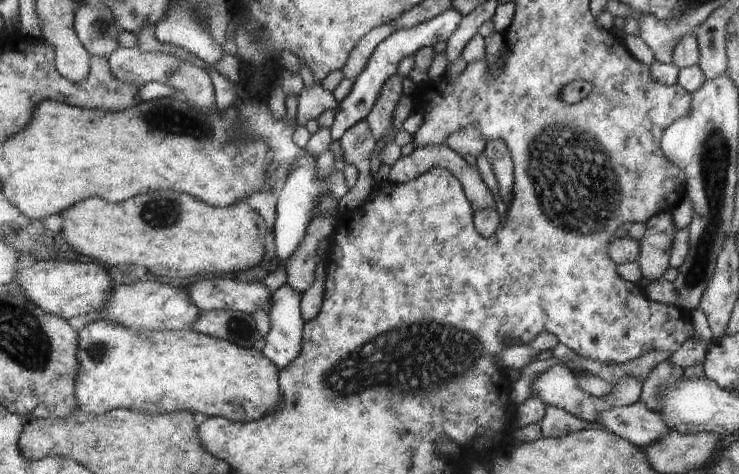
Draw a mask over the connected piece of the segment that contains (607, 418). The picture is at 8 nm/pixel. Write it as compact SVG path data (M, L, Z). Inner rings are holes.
M642 401L611 408L600 416L597 422L602 423L608 431L643 450L672 432L660 412L651 411Z

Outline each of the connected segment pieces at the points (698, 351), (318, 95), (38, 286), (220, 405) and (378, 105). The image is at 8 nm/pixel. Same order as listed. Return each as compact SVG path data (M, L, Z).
M699 308L690 313L692 324L695 325L696 337L687 340L678 351L669 356L667 361L673 367L685 369L687 366L703 364L708 346L714 342L706 315Z
M316 81L311 85L304 85L298 98L297 126L305 126L310 119L317 119L325 110L336 109L338 106L332 92L327 91L321 83Z
M42 260L33 267L22 269L16 275L15 282L46 312L70 320L76 316L86 316L92 311L103 310L102 306L112 296L110 273L107 268L95 260L84 260L84 262L80 260L76 262Z
M103 319L88 324L81 336L81 373L77 380L77 397L82 408L88 410L86 413L106 414L114 408L132 408L136 412L152 414L190 410L206 416L248 422L272 414L282 404L278 366L253 348L247 349L188 327L173 331L133 331Z
M394 73L390 75L380 87L376 102L369 110L367 121L372 130L376 140L385 141L385 138L394 140L393 136L396 134L391 128L391 120L394 109L402 98L403 80L406 77Z

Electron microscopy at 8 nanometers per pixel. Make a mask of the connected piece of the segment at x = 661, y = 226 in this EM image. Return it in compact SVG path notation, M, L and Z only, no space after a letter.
M671 211L659 212L646 222L647 229L639 242L638 264L648 284L663 280L669 266L671 247L677 231Z

